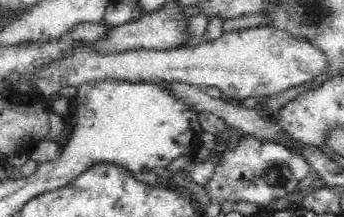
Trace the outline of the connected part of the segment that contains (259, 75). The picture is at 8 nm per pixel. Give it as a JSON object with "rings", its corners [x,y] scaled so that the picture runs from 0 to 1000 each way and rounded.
{"rings":[[[767,115],[762,124],[727,124],[721,134],[651,147],[634,180],[616,189],[587,189],[570,217],[532,212],[503,226],[422,226],[363,230],[363,240],[334,240],[334,249],[294,249],[279,230],[250,221],[250,198],[218,184],[218,212],[177,267],[131,304],[125,323],[102,332],[105,396],[131,461],[142,465],[154,442],[189,401],[230,401],[235,392],[299,373],[340,369],[375,382],[439,382],[453,378],[532,378],[581,401],[631,401],[654,456],[703,470],[727,447],[782,447],[834,410],[875,396],[898,373],[910,373],[919,350],[948,336],[953,286],[945,253],[907,194],[846,166],[837,147],[808,129]]]}

